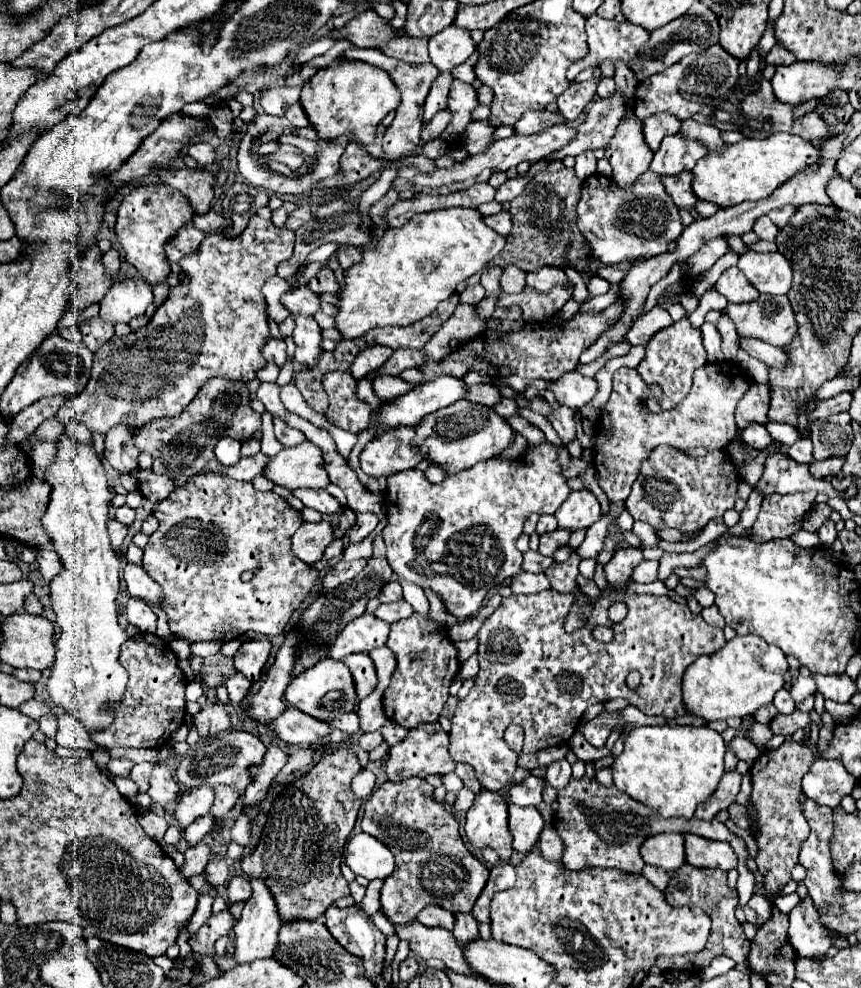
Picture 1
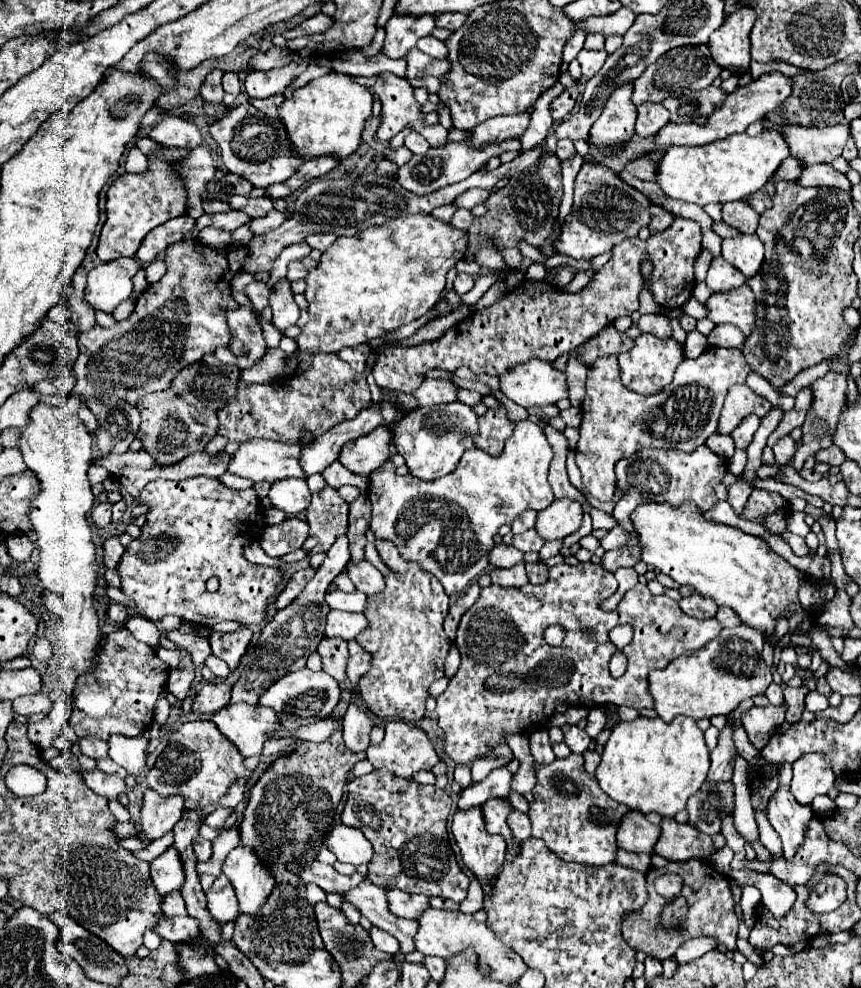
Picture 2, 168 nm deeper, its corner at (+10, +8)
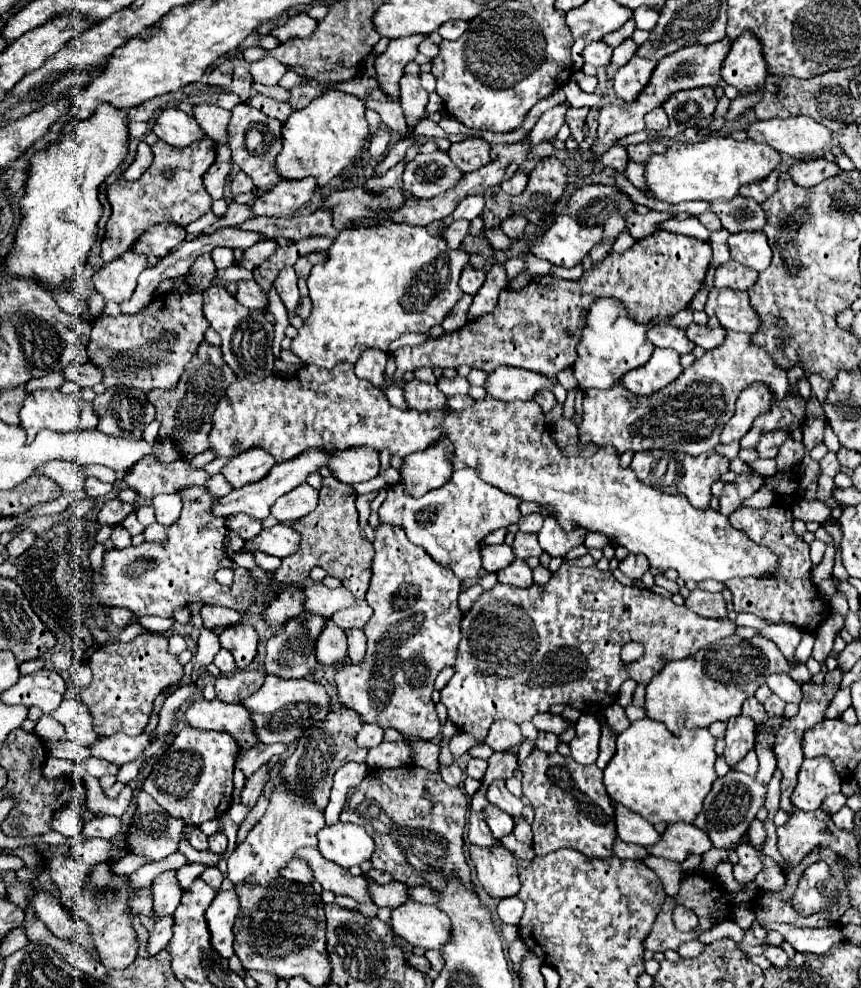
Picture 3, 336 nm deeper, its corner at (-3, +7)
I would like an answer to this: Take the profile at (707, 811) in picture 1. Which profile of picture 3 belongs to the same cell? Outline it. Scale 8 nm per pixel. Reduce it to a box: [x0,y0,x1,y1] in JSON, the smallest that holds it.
[726,716,756,768]

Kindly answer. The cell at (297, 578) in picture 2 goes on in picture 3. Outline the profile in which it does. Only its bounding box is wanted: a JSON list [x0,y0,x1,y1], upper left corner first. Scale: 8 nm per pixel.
[264,588,304,626]

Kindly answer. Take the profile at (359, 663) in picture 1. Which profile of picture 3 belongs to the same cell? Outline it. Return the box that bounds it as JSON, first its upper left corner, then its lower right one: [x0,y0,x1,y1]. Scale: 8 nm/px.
[316,620,348,666]

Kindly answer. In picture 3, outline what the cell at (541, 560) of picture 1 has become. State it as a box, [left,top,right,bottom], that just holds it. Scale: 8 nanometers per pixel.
[482,544,516,572]

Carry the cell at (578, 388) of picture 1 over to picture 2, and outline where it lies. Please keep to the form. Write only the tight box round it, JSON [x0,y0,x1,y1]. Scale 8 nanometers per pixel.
[499,359,567,407]

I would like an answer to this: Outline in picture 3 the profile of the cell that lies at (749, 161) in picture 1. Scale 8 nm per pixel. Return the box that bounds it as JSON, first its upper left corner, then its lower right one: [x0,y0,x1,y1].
[646,134,780,204]

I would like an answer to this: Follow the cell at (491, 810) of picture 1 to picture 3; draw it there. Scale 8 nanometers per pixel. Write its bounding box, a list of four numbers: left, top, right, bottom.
[470,842,520,898]

